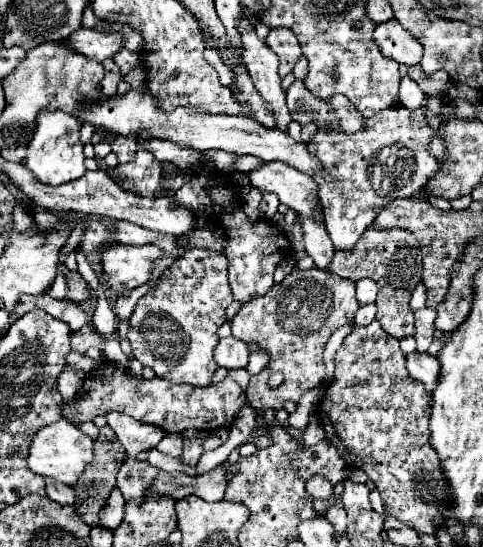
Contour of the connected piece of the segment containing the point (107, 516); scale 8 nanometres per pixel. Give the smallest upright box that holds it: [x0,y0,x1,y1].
[100,487,126,529]

